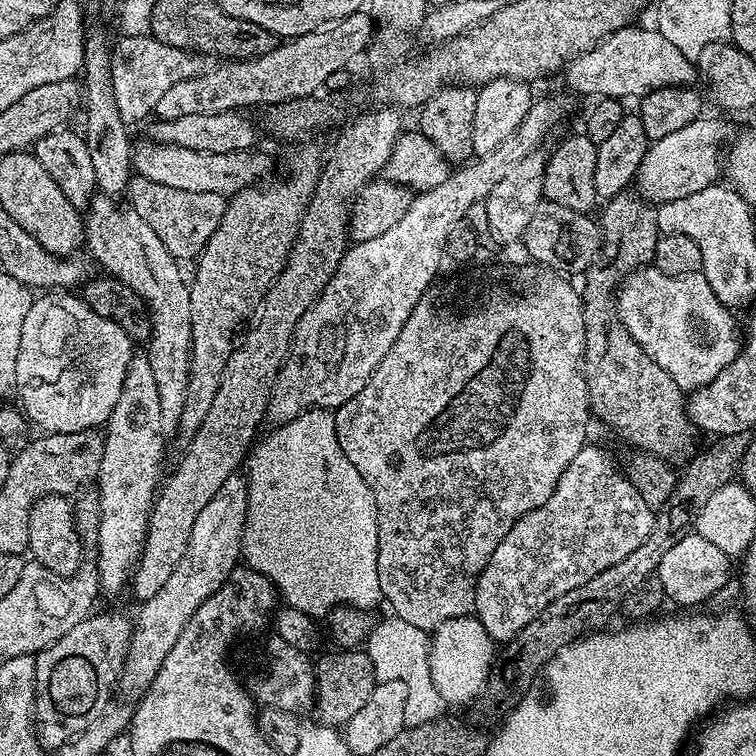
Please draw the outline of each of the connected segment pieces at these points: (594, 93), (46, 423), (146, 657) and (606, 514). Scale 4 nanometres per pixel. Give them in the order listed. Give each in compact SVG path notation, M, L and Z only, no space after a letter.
M636 27L619 28L592 48L573 56L562 72L565 82L591 98L639 98L666 86L683 88L697 83L698 68L693 57L682 54L655 27Z
M68 290L37 295L22 322L14 392L20 395L18 404L25 417L45 433L90 432L107 425L134 355L134 341L121 324L94 314L84 299L72 295L76 294Z
M233 474L218 486L218 494L202 506L198 518L194 518L194 526L190 530L190 538L186 546L186 554L178 562L178 566L170 574L166 586L154 594L154 598L143 601L139 605L140 613L134 616L132 640L128 644L128 653L124 659L118 677L119 687L128 692L143 693L147 690L162 662L166 662L166 654L174 650L174 642L182 634L186 622L224 585L229 574L242 560L244 547L244 517L248 514L248 482L243 475Z
M586 446L578 450L574 462L566 466L566 474L558 480L554 494L538 510L527 512L521 520L502 538L498 550L490 558L490 562L476 583L476 611L477 620L486 626L493 642L507 642L512 640L522 630L522 626L530 626L554 598L562 598L566 590L574 590L594 574L602 574L609 566L614 566L626 558L633 550L638 550L642 542L646 542L650 531L650 509L642 498L642 494L632 484L627 475L624 476L616 469L612 456L600 448Z

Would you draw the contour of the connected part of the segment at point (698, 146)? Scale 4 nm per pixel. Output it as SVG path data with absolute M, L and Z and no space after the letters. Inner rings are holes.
M701 118L690 122L690 126L682 126L675 134L666 134L666 138L658 138L649 143L646 154L636 171L634 188L639 195L649 202L663 202L674 198L686 198L698 190L706 190L717 183L722 176L722 150L720 143L724 140L724 128L716 120Z

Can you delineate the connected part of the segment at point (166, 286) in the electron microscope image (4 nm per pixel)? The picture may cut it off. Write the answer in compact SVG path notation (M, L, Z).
M97 194L89 202L84 221L84 243L88 248L87 255L93 261L101 264L103 271L109 276L115 276L122 281L148 308L148 317L152 319L152 333L146 341L146 355L150 362L150 371L154 373L154 382L158 382L158 406L161 407L162 422L165 429L177 427L182 414L182 402L186 402L186 386L190 378L190 350L192 349L192 335L190 334L190 284L180 273L181 261L162 246L162 238L154 234L154 230L140 217L131 206L119 208L117 201L111 196Z

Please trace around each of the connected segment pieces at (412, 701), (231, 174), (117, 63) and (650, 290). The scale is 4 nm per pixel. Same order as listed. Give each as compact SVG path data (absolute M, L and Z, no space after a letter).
M391 614L385 615L384 621L373 623L372 631L368 634L366 641L366 651L372 658L373 664L388 667L386 672L387 679L401 680L406 682L406 718L405 725L409 728L414 726L422 726L426 722L434 722L445 715L446 705L442 694L438 692L438 686L434 684L434 678L430 668L430 636L429 633L423 632L418 626L412 625L410 622L402 622L402 618Z
M155 142L137 143L132 149L132 166L135 175L150 178L162 186L174 186L174 190L191 190L194 194L218 194L231 198L243 188L251 188L269 175L272 164L264 152L227 152L210 154L206 150L186 150L186 146L157 144Z
M151 34L121 35L119 39L112 44L110 78L118 114L129 126L135 126L139 120L147 121L147 116L151 117L155 113L162 94L166 94L174 82L186 82L186 78L194 78L209 71L209 57L201 56L199 52L187 52L178 46L166 46L166 42L158 42Z
M641 266L624 277L615 298L620 321L682 389L705 388L740 354L741 325L736 325L733 309L710 290L703 271L671 276L655 266Z

